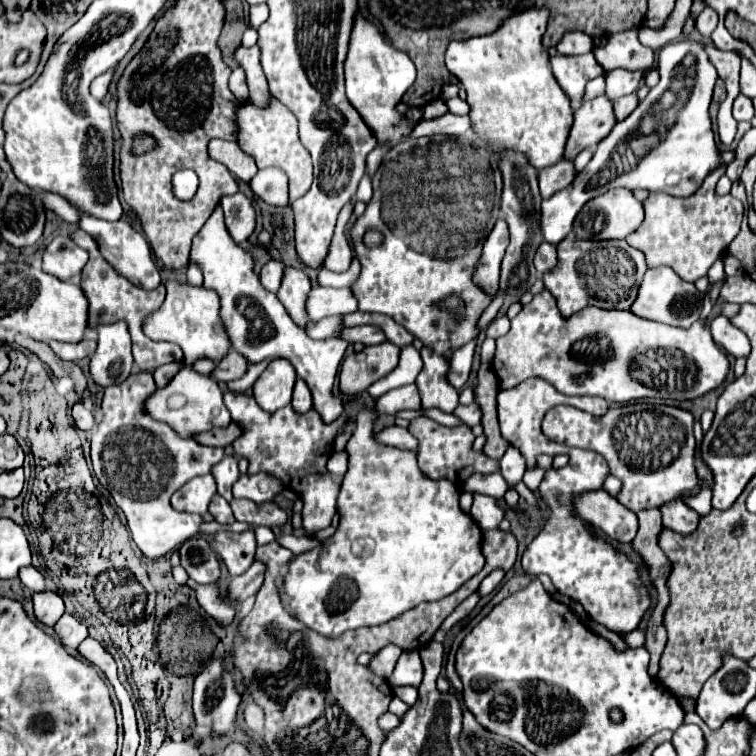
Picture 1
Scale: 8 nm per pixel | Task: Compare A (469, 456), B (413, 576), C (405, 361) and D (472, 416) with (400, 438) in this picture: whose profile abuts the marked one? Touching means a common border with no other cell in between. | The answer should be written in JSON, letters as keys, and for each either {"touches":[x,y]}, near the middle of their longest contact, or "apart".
{"A":{"touches":[414,438]},"B":{"touches":[390,445]},"C":"apart","D":"apart"}

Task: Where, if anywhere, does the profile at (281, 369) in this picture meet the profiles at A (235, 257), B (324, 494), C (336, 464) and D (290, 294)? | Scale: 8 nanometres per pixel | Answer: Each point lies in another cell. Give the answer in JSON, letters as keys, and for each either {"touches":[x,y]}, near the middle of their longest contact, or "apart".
{"A":{"touches":[289,361]},"B":{"touches":[267,410]},"C":"apart","D":"apart"}

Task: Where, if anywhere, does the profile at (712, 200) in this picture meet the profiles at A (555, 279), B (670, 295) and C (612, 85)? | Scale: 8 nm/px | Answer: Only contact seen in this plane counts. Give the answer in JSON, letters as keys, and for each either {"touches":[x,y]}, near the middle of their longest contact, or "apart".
{"A":{"touches":[638,250]},"B":{"touches":[672,270]},"C":"apart"}

